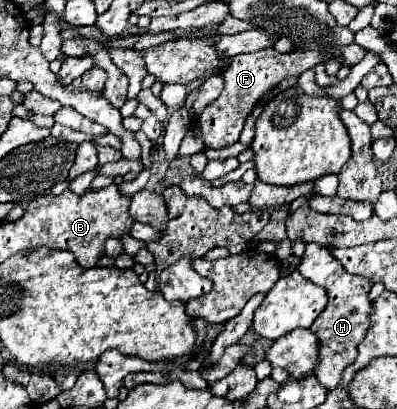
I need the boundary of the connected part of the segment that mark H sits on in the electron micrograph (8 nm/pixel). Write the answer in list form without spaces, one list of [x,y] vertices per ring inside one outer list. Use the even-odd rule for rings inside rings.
[[[307,244],[305,254],[301,256],[301,264],[297,268],[307,280],[315,282],[317,286],[323,286],[327,290],[329,302],[325,310],[319,314],[319,318],[313,322],[311,330],[319,338],[319,352],[321,352],[321,364],[315,370],[315,376],[321,380],[321,384],[327,390],[335,390],[341,384],[343,370],[357,358],[357,346],[365,336],[365,330],[369,328],[369,312],[371,312],[371,300],[367,298],[367,290],[373,284],[367,278],[359,278],[353,274],[347,274],[345,268],[337,258],[333,258],[331,250]]]

